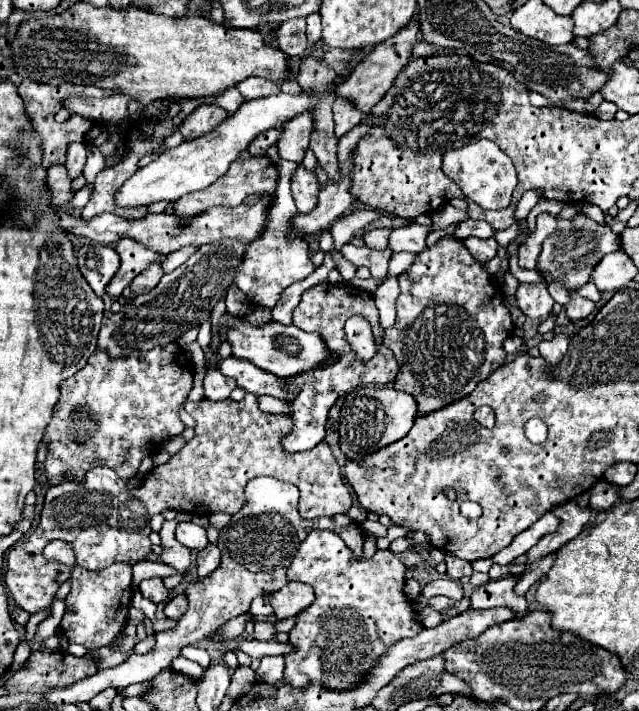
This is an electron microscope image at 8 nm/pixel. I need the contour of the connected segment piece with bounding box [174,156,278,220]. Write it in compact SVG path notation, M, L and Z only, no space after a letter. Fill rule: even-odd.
M252 156L248 160L234 160L228 168L228 172L224 176L220 176L216 182L212 182L208 188L200 190L200 192L192 192L188 196L182 196L180 200L176 200L176 216L180 216L182 220L190 218L190 216L196 216L212 206L238 206L244 202L246 196L254 194L254 192L266 192L268 196L272 196L276 192L276 166L272 160L268 160L268 156Z

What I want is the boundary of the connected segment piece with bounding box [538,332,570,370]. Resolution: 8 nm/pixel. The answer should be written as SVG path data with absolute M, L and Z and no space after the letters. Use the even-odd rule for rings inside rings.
M558 332L554 336L554 340L550 340L550 342L546 342L546 340L540 342L538 350L540 350L540 356L544 358L548 370L552 370L554 366L558 366L562 362L568 344L570 344L570 336L564 334L564 332Z

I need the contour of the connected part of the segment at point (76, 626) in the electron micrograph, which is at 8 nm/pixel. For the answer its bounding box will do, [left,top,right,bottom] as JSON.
[62,562,132,650]

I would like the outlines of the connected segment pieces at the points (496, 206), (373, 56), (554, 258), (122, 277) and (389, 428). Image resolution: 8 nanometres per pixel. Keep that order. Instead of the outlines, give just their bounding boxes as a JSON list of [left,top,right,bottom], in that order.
[[442,140,516,210],[336,18,420,114],[538,214,620,290],[106,238,164,298],[340,388,416,462]]

